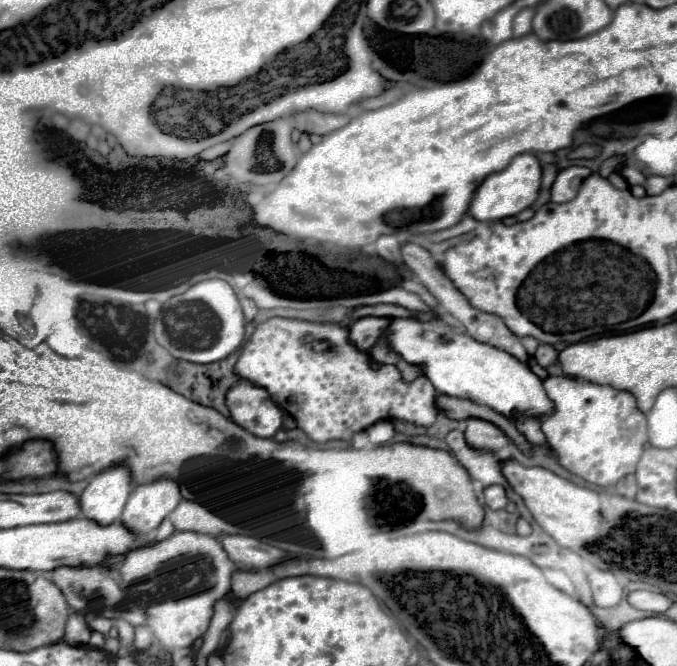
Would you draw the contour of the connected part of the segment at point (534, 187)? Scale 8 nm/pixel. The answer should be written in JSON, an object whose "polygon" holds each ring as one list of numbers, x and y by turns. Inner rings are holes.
{"polygon":[[519,154,511,160,511,164,495,174,489,174,481,186,477,186,471,204,469,214,479,222,493,222,507,216,517,216,525,208,529,208,537,200,537,192,541,186,541,164,533,154]]}

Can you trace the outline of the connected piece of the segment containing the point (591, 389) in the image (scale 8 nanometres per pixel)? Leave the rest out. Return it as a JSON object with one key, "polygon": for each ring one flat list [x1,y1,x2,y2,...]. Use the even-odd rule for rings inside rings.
{"polygon":[[549,376,543,386,547,390,547,396,555,402,555,414,541,418,541,428,547,436,551,454,559,460,563,468,603,488,611,488,623,476,635,472,637,458,641,458,647,444,647,420,645,414,635,406,635,398,631,398,631,394,627,394,625,390,615,390,611,386,599,386,569,376]]}

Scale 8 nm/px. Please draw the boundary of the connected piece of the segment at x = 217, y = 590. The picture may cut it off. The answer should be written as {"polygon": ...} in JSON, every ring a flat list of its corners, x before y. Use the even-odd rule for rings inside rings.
{"polygon":[[185,530,157,544,107,556,93,568,59,566,51,572,51,580,79,616,93,612,109,620,123,618,135,628,147,626,161,648,179,650,203,638,219,600,227,598,235,606,241,604,231,590,231,574,239,568,239,564,229,560,219,538]]}

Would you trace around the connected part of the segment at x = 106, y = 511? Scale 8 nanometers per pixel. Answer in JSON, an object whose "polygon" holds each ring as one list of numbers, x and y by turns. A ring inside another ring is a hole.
{"polygon":[[125,466,107,468,91,478,89,486,79,496,81,516,97,522,99,526,115,524,129,500,131,490,131,474]]}

